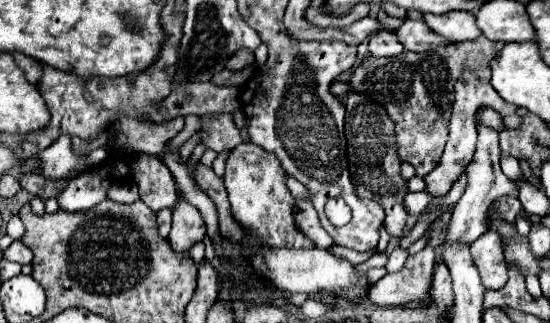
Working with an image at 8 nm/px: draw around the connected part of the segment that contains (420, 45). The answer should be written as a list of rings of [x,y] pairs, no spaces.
[[[407,18],[403,26],[397,30],[397,38],[405,46],[405,50],[413,52],[427,52],[431,48],[451,44],[451,40],[445,40],[435,32],[431,32],[423,20],[411,20],[411,18]]]

